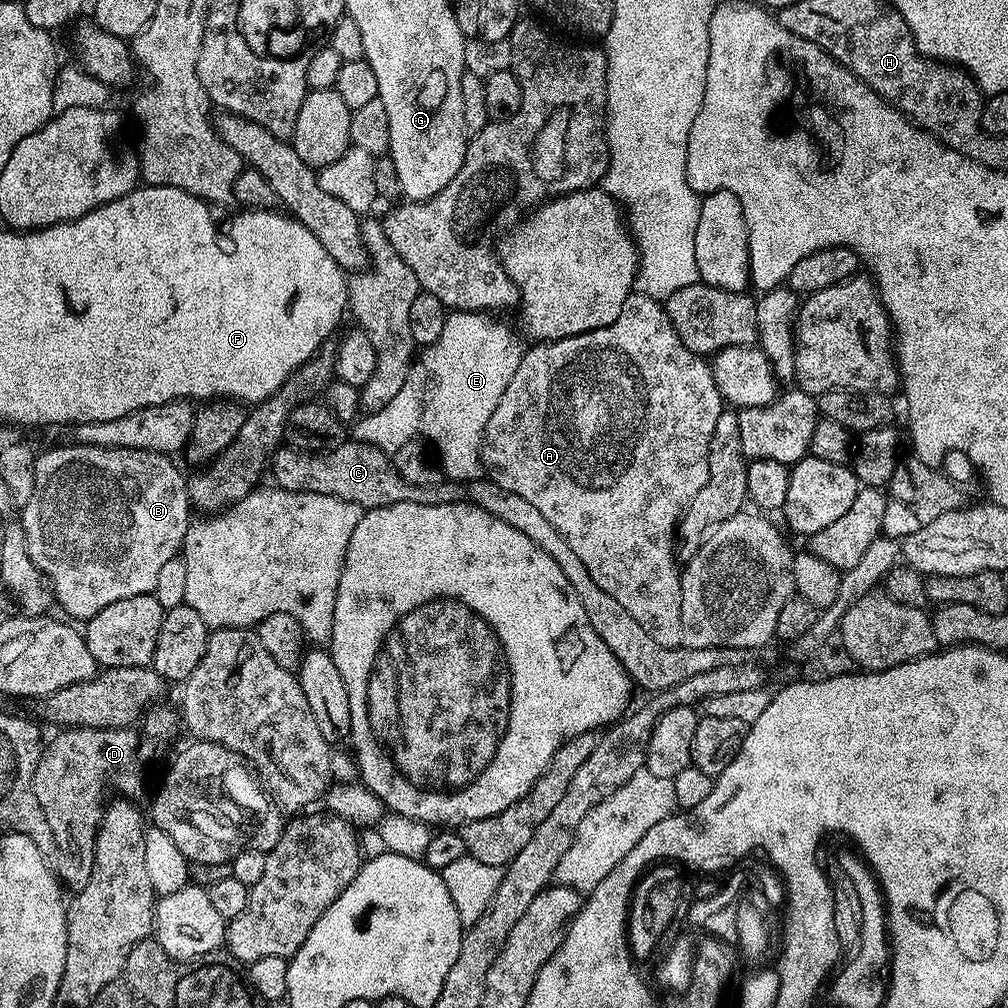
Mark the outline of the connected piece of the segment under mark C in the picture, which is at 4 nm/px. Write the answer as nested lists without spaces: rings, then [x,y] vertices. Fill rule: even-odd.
[[[349,439],[342,446],[329,452],[306,452],[291,446],[281,446],[272,455],[270,472],[275,487],[291,492],[313,492],[330,494],[346,502],[354,502],[365,510],[394,506],[394,502],[409,500],[419,504],[459,504],[465,499],[463,483],[445,479],[434,486],[414,486],[406,482],[393,468],[392,461],[372,444]]]

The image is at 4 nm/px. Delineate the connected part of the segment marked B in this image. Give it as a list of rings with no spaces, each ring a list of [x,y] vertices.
[[[75,442],[69,443],[69,448],[52,448],[49,452],[40,452],[36,458],[36,465],[34,466],[34,494],[30,494],[30,502],[26,502],[22,505],[21,516],[18,516],[18,522],[24,527],[24,533],[26,534],[26,550],[30,554],[30,558],[34,562],[34,566],[38,566],[38,570],[43,574],[48,581],[52,584],[52,595],[55,603],[60,604],[73,616],[73,621],[81,620],[81,622],[87,622],[91,620],[94,614],[98,614],[98,610],[106,610],[106,606],[110,606],[110,602],[122,602],[122,598],[134,598],[135,596],[147,596],[155,593],[157,590],[156,583],[160,580],[160,575],[164,572],[164,567],[171,562],[172,559],[177,559],[178,553],[183,549],[184,539],[188,533],[190,527],[190,519],[188,520],[188,508],[190,509],[190,497],[188,494],[189,481],[184,480],[182,473],[176,469],[176,464],[171,455],[162,452],[147,452],[146,450],[140,450],[138,448],[103,448],[102,446],[90,446],[89,444],[77,444]]]

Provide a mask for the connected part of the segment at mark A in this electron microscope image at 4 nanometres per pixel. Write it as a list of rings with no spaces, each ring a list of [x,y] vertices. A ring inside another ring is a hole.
[[[633,290],[622,302],[622,314],[610,322],[610,326],[595,328],[589,332],[583,332],[570,338],[561,340],[549,340],[536,342],[525,351],[520,359],[518,370],[514,370],[514,378],[510,378],[510,386],[506,386],[506,394],[494,406],[494,414],[490,414],[490,422],[484,431],[484,441],[480,444],[480,463],[484,465],[487,479],[493,480],[499,488],[505,492],[518,494],[518,498],[526,498],[542,513],[550,526],[570,542],[574,554],[582,558],[582,566],[590,570],[590,578],[614,598],[614,602],[620,603],[622,610],[658,642],[663,648],[679,648],[683,645],[682,638],[682,586],[680,578],[681,569],[678,567],[678,557],[674,551],[674,537],[676,526],[680,522],[684,510],[706,486],[708,477],[708,447],[710,438],[714,434],[714,426],[718,423],[718,414],[726,410],[726,401],[721,396],[718,386],[714,382],[711,363],[705,357],[697,356],[690,351],[678,338],[674,326],[670,322],[665,305],[655,300],[653,296],[647,296]]]

